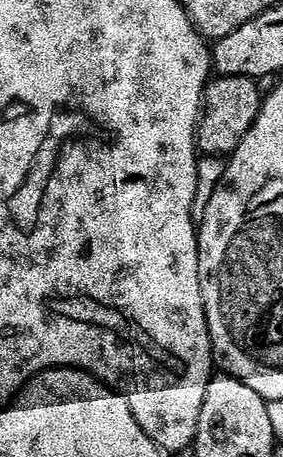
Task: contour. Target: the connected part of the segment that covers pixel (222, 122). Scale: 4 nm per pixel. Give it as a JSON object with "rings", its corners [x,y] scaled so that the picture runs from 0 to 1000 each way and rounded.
{"rings":[[[859,164],[760,168],[735,182],[696,289],[696,322],[721,341],[813,341],[866,300],[866,291],[880,291],[894,265],[908,265],[936,214],[933,201],[915,201],[915,190],[905,175],[869,173]]]}

